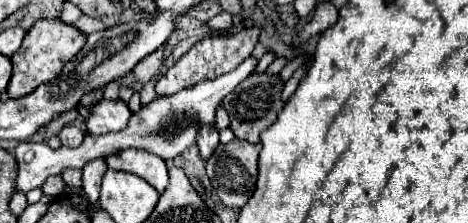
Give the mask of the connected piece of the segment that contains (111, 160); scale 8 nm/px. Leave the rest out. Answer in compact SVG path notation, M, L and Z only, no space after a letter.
M136 149L118 151L116 155L106 155L104 161L106 161L108 169L134 173L134 175L146 179L158 191L164 191L164 187L168 185L166 163L148 151L136 151Z

